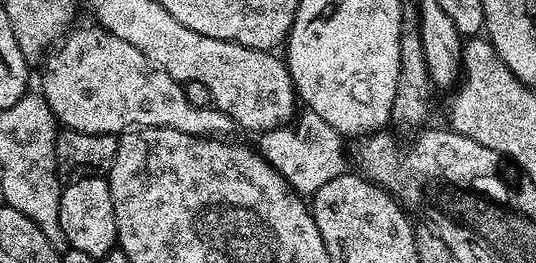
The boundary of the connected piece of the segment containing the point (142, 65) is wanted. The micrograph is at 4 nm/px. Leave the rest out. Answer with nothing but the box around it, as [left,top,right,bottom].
[40,26,236,138]

